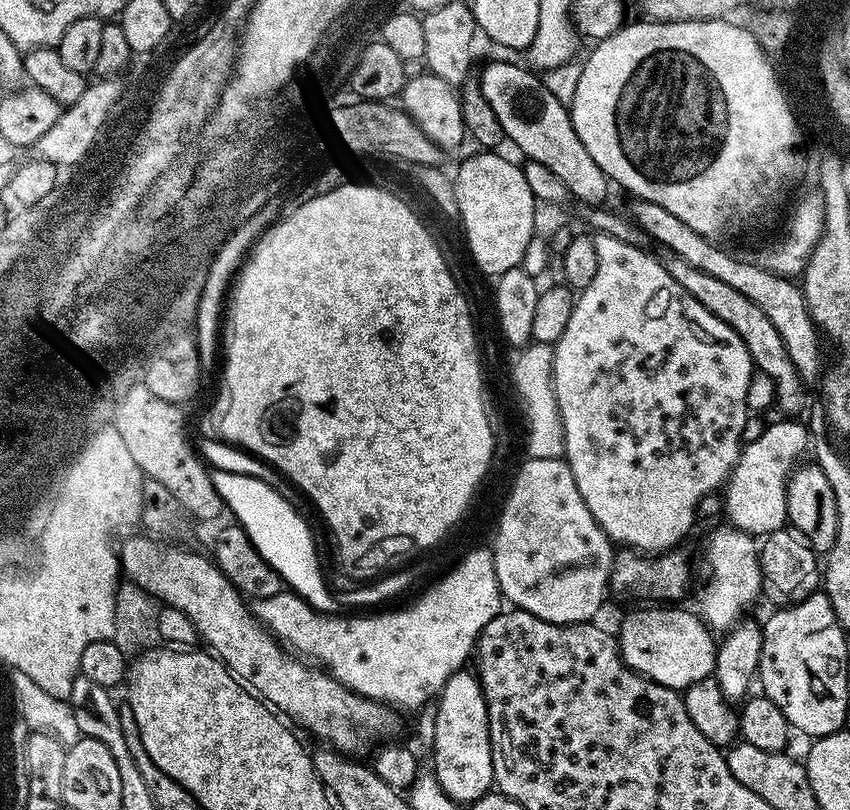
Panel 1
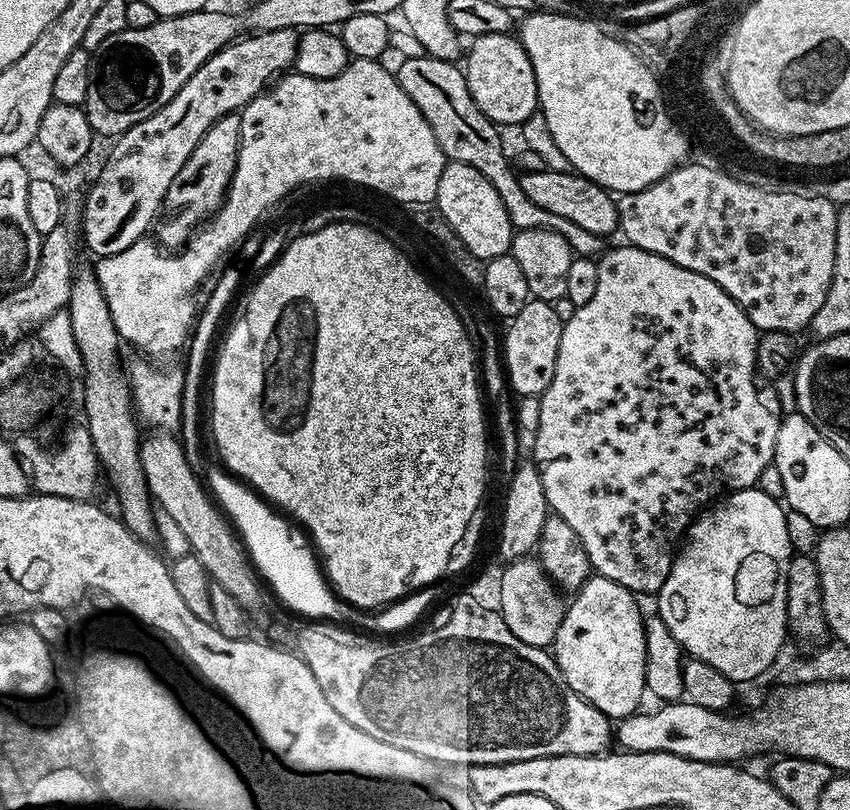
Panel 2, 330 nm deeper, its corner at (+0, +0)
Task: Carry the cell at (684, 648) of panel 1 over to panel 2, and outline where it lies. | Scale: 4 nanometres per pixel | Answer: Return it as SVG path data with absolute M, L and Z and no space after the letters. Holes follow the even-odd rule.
M591 575L587 582L578 589L576 596L567 605L564 621L558 630L556 639L554 641L554 655L556 657L556 665L562 670L562 674L566 678L566 682L572 690L579 694L582 698L586 698L598 710L602 710L602 714L606 714L609 720L619 722L625 716L633 715L641 707L640 699L646 696L646 689L644 686L644 679L646 678L646 634L644 633L644 617L645 613L640 612L640 604L637 593L631 592L626 586L622 586L618 582L614 582L605 576Z

